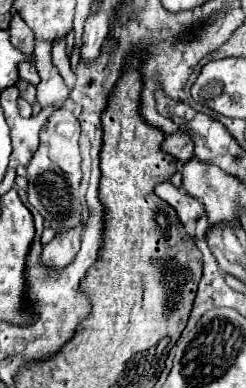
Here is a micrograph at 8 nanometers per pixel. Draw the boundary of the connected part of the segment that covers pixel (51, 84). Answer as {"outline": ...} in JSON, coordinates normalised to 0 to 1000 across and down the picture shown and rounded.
{"outline":[[[142,108],[142,134],[134,134],[134,170],[150,175],[167,196],[167,216],[150,222],[150,258],[167,273],[232,273],[248,278],[256,263],[280,253],[280,227],[256,216],[248,191],[215,170],[207,155],[207,108]]]}

